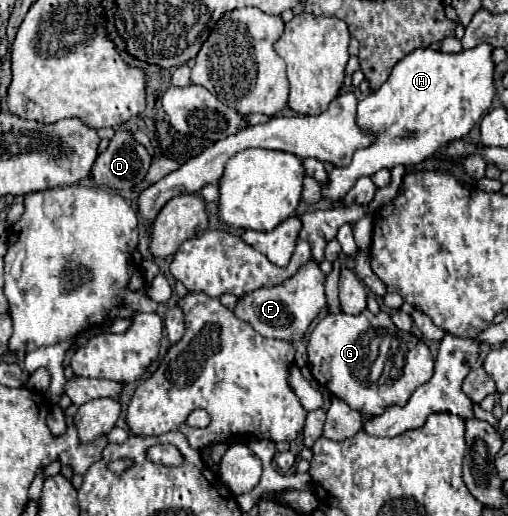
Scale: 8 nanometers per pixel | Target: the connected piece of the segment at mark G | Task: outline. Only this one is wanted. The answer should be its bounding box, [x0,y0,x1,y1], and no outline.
[308,312,434,416]

